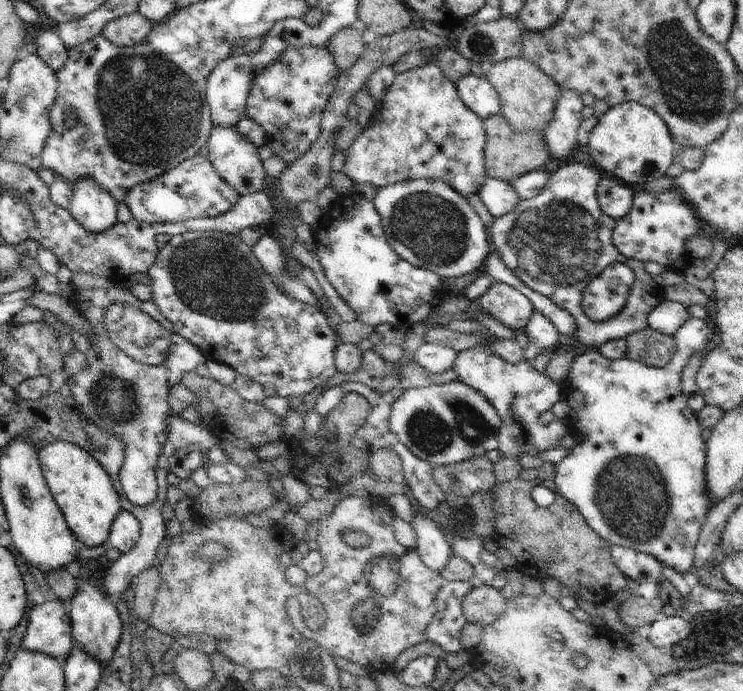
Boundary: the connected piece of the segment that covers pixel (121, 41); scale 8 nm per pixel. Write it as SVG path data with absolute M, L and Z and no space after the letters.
M138 11L128 16L121 16L107 22L101 35L108 38L112 44L122 48L142 44L155 24Z

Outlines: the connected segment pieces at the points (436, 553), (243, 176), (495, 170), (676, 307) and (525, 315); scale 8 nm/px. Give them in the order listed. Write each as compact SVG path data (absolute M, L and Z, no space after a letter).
M415 512L414 522L410 524L417 533L415 550L420 560L427 568L440 573L453 555L447 535L442 532L438 522L434 522L430 516L425 518Z
M213 128L210 131L209 139L207 140L208 162L212 162L212 166L216 168L216 172L224 182L228 182L228 186L232 186L232 190L236 190L236 194L240 196L250 196L256 192L262 192L264 188L264 180L266 180L266 172L264 172L263 161L258 154L258 148L252 146L247 138L240 136L236 132L238 128Z
M499 114L483 120L487 144L485 147L485 168L488 177L514 183L524 174L544 168L551 161L548 146L542 131L532 130L524 133L514 131Z
M662 300L647 317L647 324L664 335L673 336L681 325L684 325L691 318L687 306L678 302Z
M492 282L488 291L478 298L480 310L494 315L510 329L526 330L533 308L532 302L512 286Z

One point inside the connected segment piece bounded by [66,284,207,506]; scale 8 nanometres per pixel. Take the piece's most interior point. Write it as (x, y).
(127, 398)

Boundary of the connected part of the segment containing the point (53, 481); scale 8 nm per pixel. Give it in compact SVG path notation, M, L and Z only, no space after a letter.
M68 441L52 442L38 449L42 474L69 529L86 547L102 546L110 536L112 522L122 512L118 493L107 470L81 446Z

